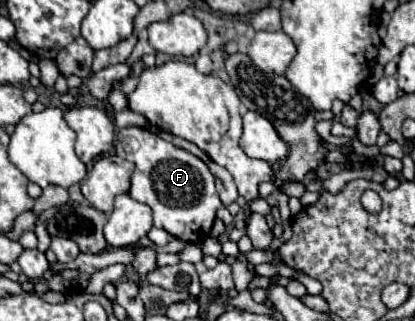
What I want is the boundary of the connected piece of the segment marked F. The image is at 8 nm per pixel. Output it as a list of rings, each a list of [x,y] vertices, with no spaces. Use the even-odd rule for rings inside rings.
[[[137,126],[121,128],[117,132],[115,152],[117,156],[135,164],[129,194],[135,200],[151,206],[157,228],[165,228],[169,234],[185,242],[203,242],[209,238],[215,212],[223,204],[215,192],[213,176],[203,160],[173,146],[171,142],[165,142],[155,132]]]

